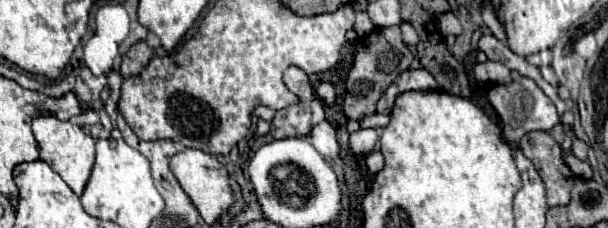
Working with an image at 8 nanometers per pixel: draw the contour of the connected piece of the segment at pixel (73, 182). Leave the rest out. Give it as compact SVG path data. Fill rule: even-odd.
M39 116L33 120L33 134L39 144L39 156L43 162L47 162L65 182L67 186L81 196L87 180L91 176L93 164L95 164L95 140L85 134L77 124L61 122L55 116Z

